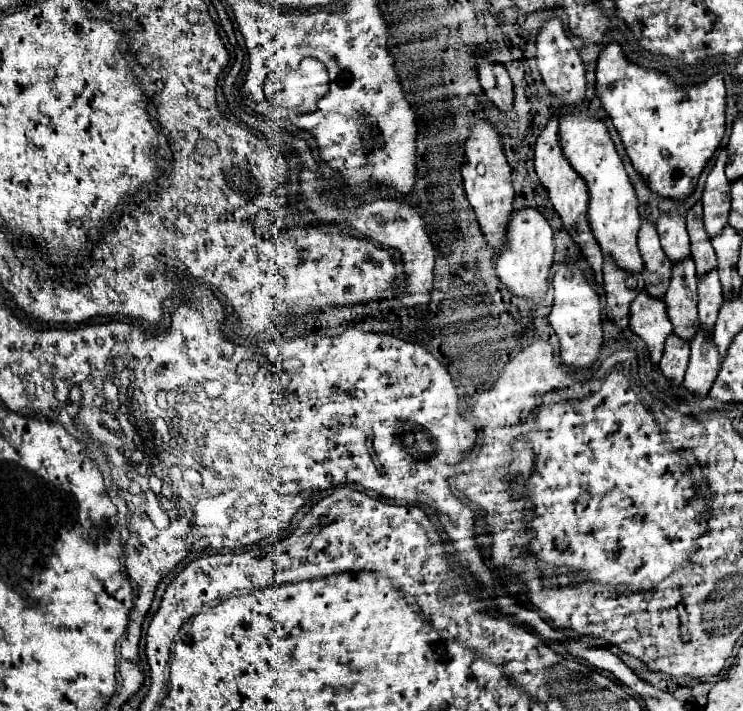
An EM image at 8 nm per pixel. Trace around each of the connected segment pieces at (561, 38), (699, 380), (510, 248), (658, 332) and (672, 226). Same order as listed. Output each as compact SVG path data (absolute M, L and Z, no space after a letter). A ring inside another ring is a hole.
M550 19L536 41L538 53L536 53L536 61L538 61L538 71L542 75L544 85L548 87L548 91L562 103L562 105L580 105L586 99L586 81L584 81L584 65L580 61L578 51L574 49L572 41L568 39L562 21L560 19Z
M698 331L698 335L690 341L690 363L686 369L684 387L698 397L706 397L710 393L710 387L720 371L720 359L716 345L712 343L710 335L704 335L704 331Z
M522 209L512 215L506 237L508 243L496 257L496 277L504 283L504 287L508 287L510 293L540 303L548 291L550 267L554 263L552 227L538 209Z
M646 291L638 293L630 307L630 329L646 343L652 363L658 365L664 341L672 335L672 323L664 311L664 301L652 299Z
M662 215L656 229L660 235L660 245L672 263L678 263L690 255L690 239L682 217Z

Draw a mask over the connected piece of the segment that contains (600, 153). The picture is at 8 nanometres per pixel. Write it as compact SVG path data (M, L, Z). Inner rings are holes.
M566 115L560 121L558 135L564 157L588 185L588 195L590 195L588 223L602 253L610 255L616 267L630 273L642 273L644 261L638 253L638 229L640 229L638 201L634 187L626 175L624 163L610 139L608 129L604 127L602 121L594 117Z

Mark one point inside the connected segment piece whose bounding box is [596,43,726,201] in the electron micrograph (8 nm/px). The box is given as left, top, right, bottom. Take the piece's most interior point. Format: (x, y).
(670, 133)

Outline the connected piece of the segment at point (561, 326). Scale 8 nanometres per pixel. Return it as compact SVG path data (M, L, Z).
M560 265L552 285L554 285L554 305L548 319L560 339L560 359L564 365L588 369L598 359L604 341L600 299L576 265Z

